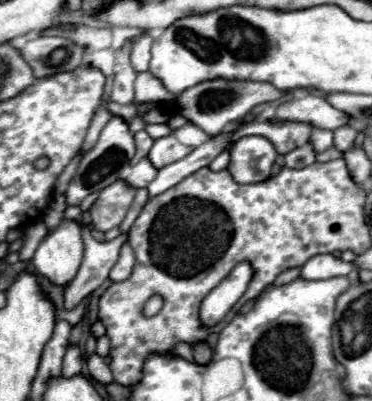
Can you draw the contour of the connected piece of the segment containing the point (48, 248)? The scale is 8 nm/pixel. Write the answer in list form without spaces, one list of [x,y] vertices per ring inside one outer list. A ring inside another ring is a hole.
[[[62,218],[60,224],[40,240],[32,256],[32,264],[40,276],[58,286],[66,286],[76,276],[82,254],[84,242],[80,236],[80,224],[76,220]]]

